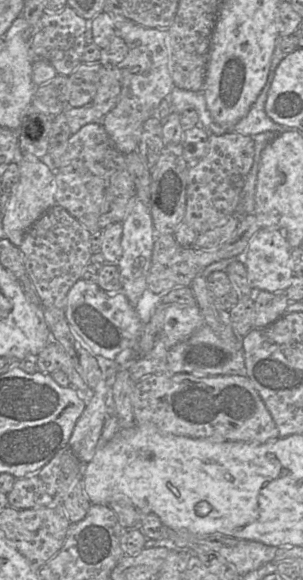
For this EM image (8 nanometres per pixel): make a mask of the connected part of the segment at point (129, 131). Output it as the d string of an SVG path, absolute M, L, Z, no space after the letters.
M128 22L118 33L128 45L126 58L117 65L121 70L122 89L116 106L105 116L103 126L116 149L122 154L136 151L144 122L155 115L160 102L174 88L170 68L170 46L166 29Z

